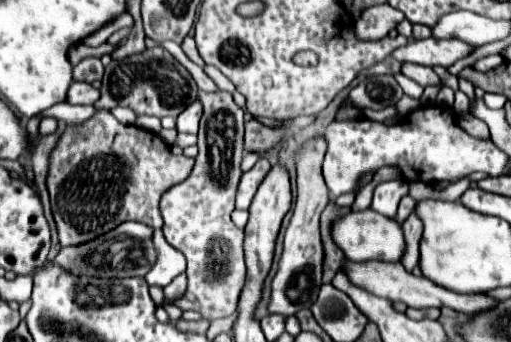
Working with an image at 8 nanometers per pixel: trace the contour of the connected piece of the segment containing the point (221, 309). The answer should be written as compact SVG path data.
M216 91L216 93L198 93L198 99L204 105L204 113L200 119L200 131L198 131L198 157L196 157L196 165L190 173L190 177L174 187L170 187L160 201L160 213L164 219L164 237L170 245L174 245L174 249L178 249L180 253L184 253L186 261L188 261L188 269L186 269L186 277L188 277L188 287L186 293L168 301L164 297L162 307L166 303L174 303L176 307L180 307L182 311L192 309L204 315L204 319L212 321L218 317L228 317L236 311L240 293L244 289L246 283L246 263L244 263L244 231L240 231L232 219L230 213L234 211L234 195L236 195L236 187L242 175L240 163L242 163L242 153L244 153L244 111L234 103L230 93L224 91Z

